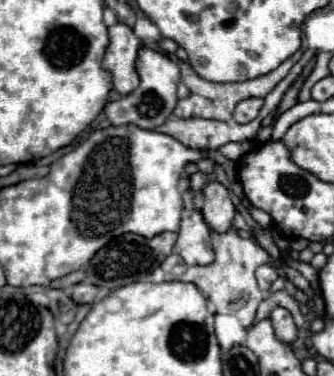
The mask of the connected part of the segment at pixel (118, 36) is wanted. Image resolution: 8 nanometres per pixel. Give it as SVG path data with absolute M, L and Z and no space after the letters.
M116 23L108 27L108 33L110 33L110 45L106 49L102 67L110 71L114 89L120 95L128 95L140 83L134 63L136 63L138 49L142 47L142 41L124 23Z

